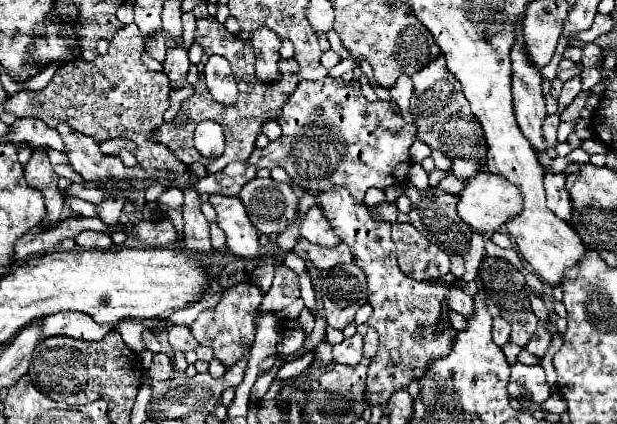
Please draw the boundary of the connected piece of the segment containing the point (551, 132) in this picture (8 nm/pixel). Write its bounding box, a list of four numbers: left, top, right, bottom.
[544,113,560,147]

